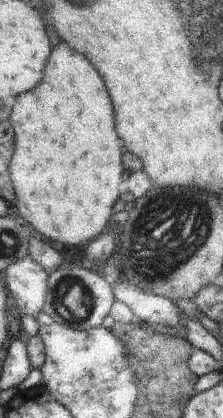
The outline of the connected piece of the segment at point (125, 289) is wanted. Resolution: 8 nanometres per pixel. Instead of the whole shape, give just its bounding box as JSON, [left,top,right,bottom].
[114,277,187,331]

